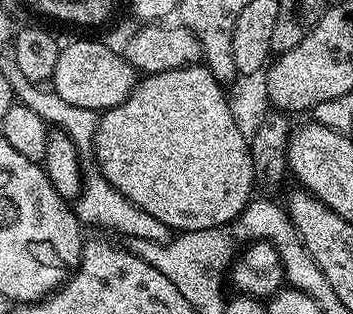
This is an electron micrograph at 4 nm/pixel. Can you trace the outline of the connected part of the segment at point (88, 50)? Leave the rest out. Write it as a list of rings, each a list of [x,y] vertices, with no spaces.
[[[79,39],[69,44],[66,42],[62,46],[58,63],[55,64],[55,73],[52,74],[50,82],[51,89],[57,92],[63,101],[70,102],[74,106],[82,106],[83,109],[103,113],[129,99],[130,93],[139,82],[139,72],[127,62],[120,50],[112,51],[109,46],[93,39]]]

